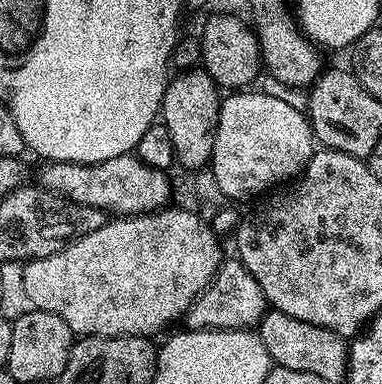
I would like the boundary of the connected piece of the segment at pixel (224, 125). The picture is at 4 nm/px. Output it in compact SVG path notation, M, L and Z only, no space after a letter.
M251 92L228 93L219 103L214 155L209 166L217 188L227 200L254 199L280 184L290 183L302 174L317 149L311 123L300 107L298 110L293 103L275 94L247 93Z

